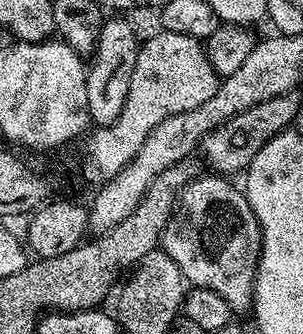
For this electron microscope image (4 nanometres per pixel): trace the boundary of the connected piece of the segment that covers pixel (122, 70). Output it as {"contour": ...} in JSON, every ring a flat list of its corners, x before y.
{"contour":[[111,16,104,21,95,51,89,55,87,66,87,83,85,96,87,97,87,111,91,122,96,127,111,126,117,116,121,116,121,108,125,108,125,99,129,97,129,80,133,80,133,68,137,65,137,52,140,39,135,39,135,30,126,22,126,17]]}

